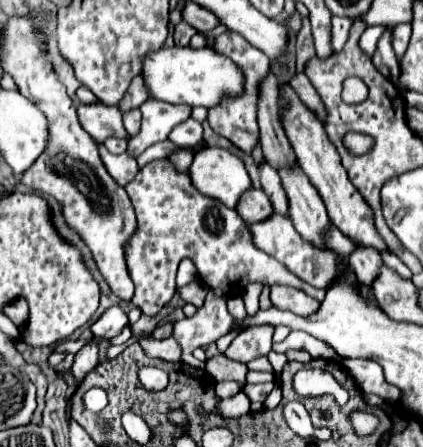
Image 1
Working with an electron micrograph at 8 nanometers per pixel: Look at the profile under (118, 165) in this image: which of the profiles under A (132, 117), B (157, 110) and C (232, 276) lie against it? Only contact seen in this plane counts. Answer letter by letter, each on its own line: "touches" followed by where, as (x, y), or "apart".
A: apart
B: touches (130, 155)
C: touches (133, 178)

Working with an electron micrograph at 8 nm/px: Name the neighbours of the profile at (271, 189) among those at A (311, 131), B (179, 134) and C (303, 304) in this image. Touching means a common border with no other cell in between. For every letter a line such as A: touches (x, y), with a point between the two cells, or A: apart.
A: apart
B: apart
C: apart

